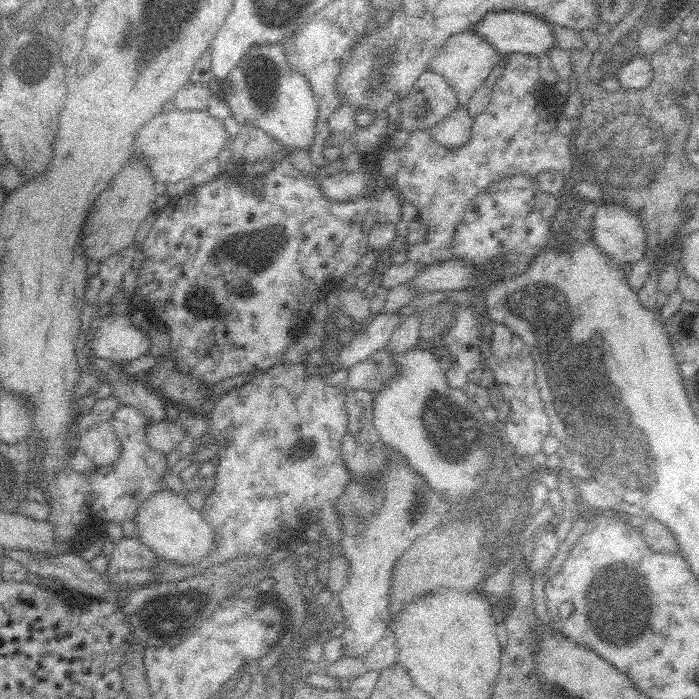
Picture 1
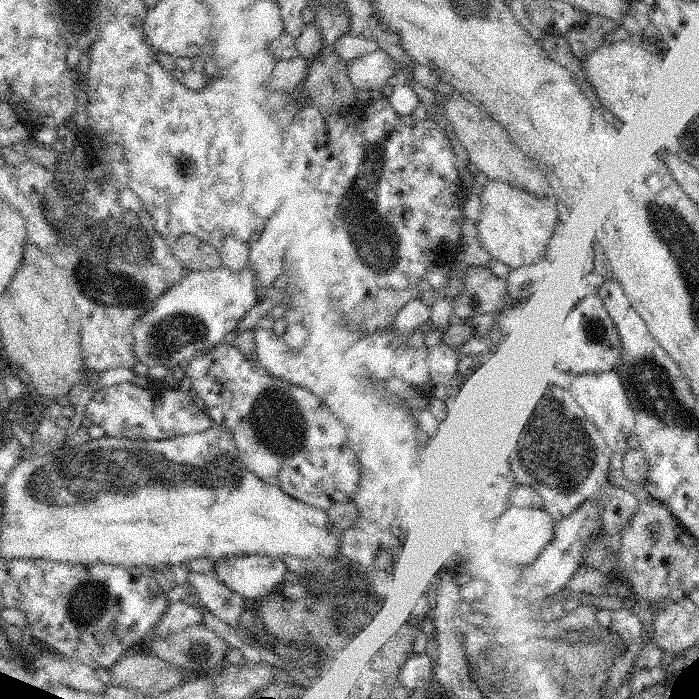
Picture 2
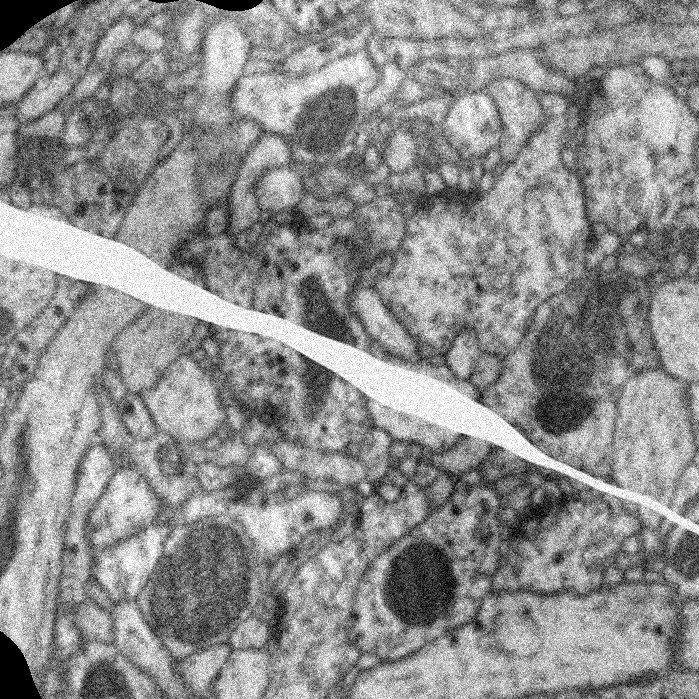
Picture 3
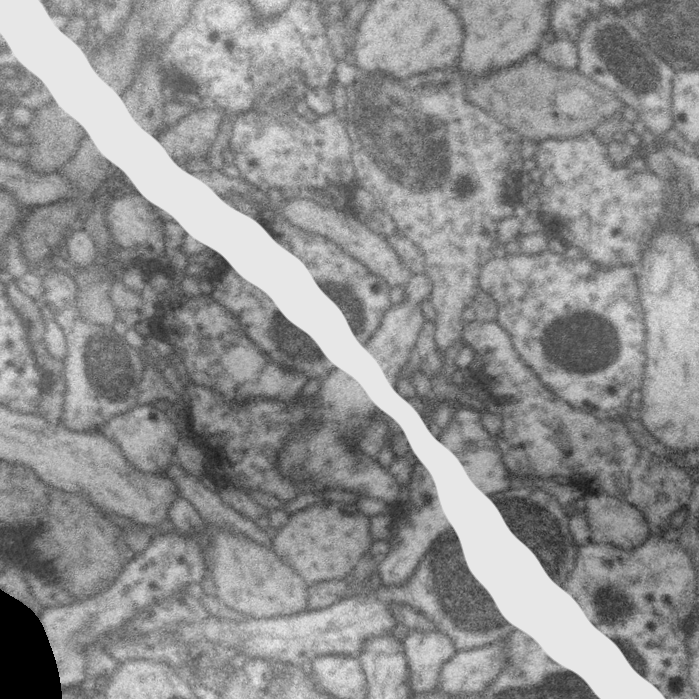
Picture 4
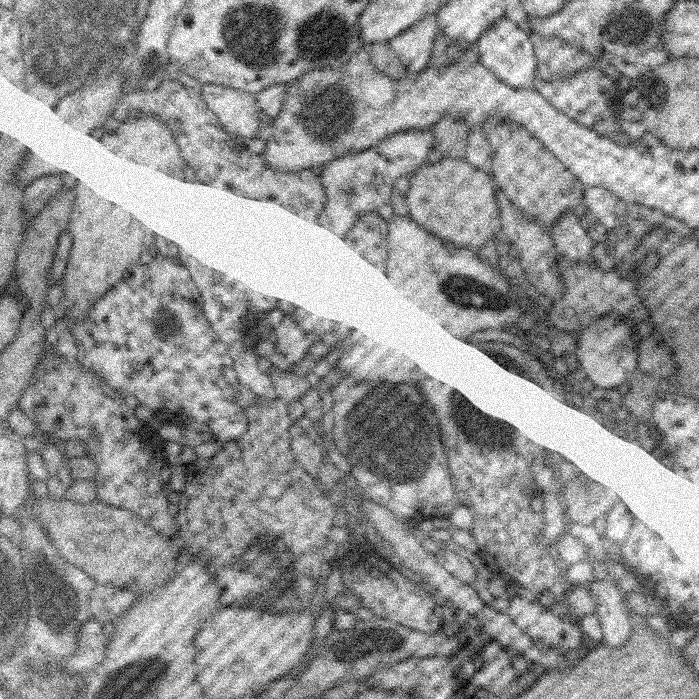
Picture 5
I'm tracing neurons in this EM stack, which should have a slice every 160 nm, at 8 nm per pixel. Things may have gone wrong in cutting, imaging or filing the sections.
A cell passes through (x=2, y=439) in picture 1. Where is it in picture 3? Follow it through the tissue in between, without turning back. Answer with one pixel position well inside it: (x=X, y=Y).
(x=273, y=150)

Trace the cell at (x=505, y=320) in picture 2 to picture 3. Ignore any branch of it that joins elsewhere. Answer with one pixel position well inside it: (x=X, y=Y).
(x=128, y=506)

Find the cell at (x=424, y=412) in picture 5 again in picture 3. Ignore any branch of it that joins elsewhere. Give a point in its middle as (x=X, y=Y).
(x=481, y=261)

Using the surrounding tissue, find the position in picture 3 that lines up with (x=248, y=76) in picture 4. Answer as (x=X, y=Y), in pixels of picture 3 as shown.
(x=607, y=161)

